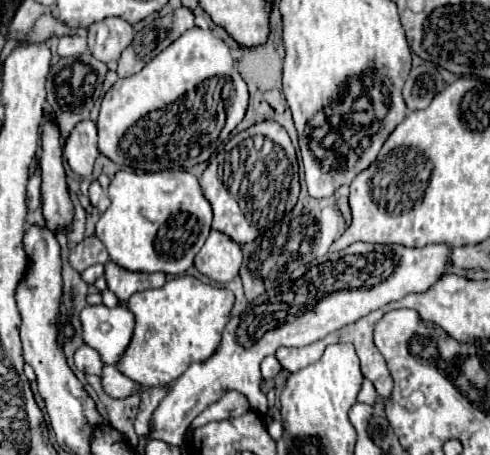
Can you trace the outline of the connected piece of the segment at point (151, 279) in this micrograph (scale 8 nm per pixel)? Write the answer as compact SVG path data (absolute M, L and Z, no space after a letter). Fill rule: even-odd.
M107 261L105 279L107 279L109 291L113 291L117 299L125 303L133 293L161 287L165 283L165 273L133 273L115 265L113 261Z

